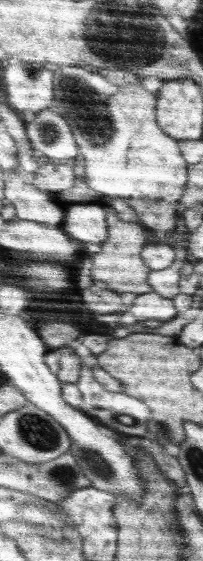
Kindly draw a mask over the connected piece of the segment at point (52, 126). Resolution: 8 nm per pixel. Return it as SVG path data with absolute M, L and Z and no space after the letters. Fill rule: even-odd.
M55 106L40 111L31 123L27 123L27 137L38 154L59 163L75 160L79 149L67 121L61 119Z

